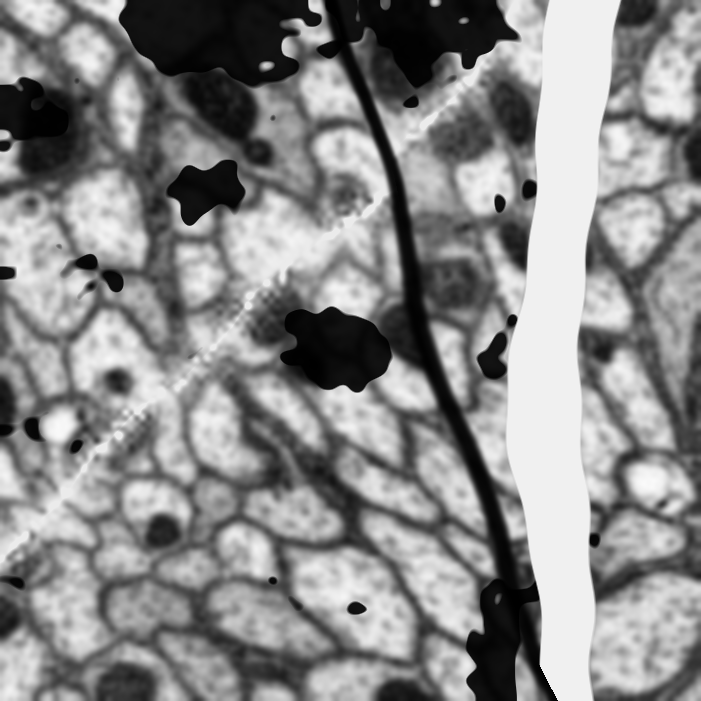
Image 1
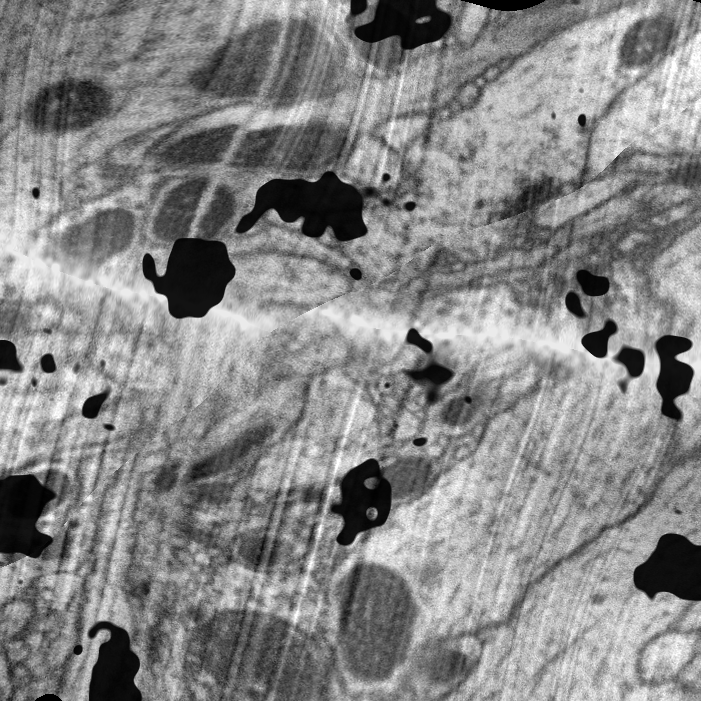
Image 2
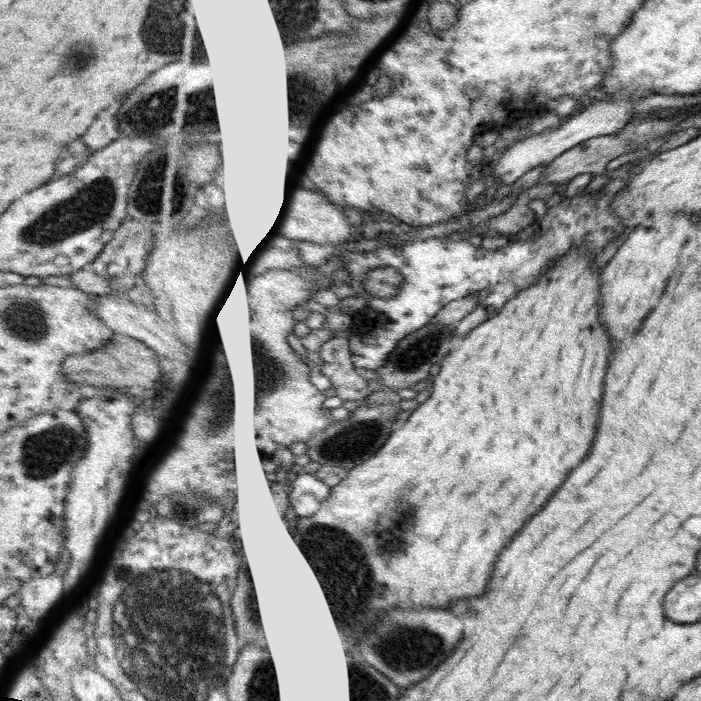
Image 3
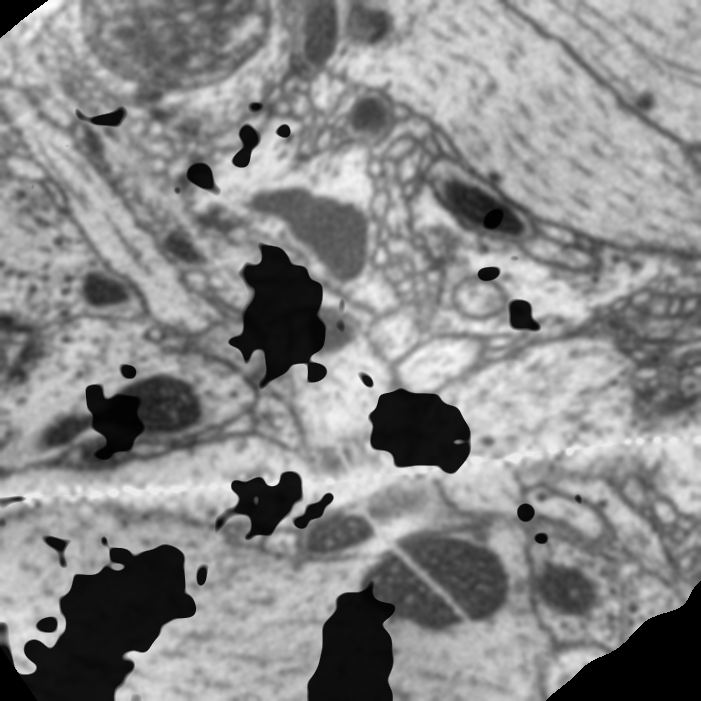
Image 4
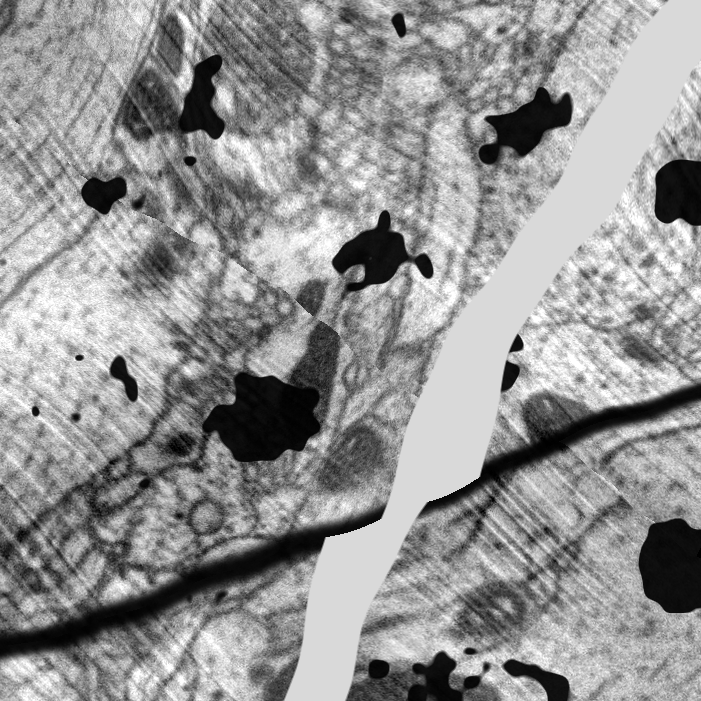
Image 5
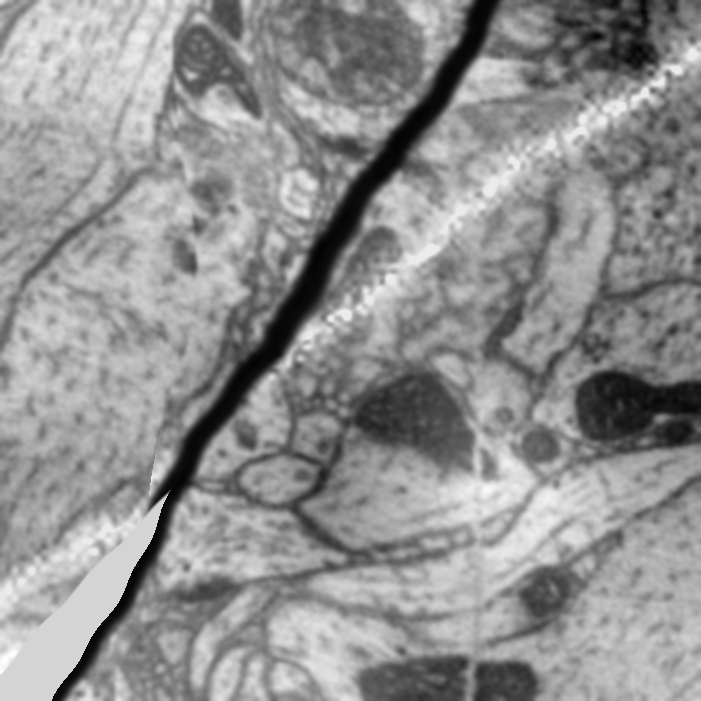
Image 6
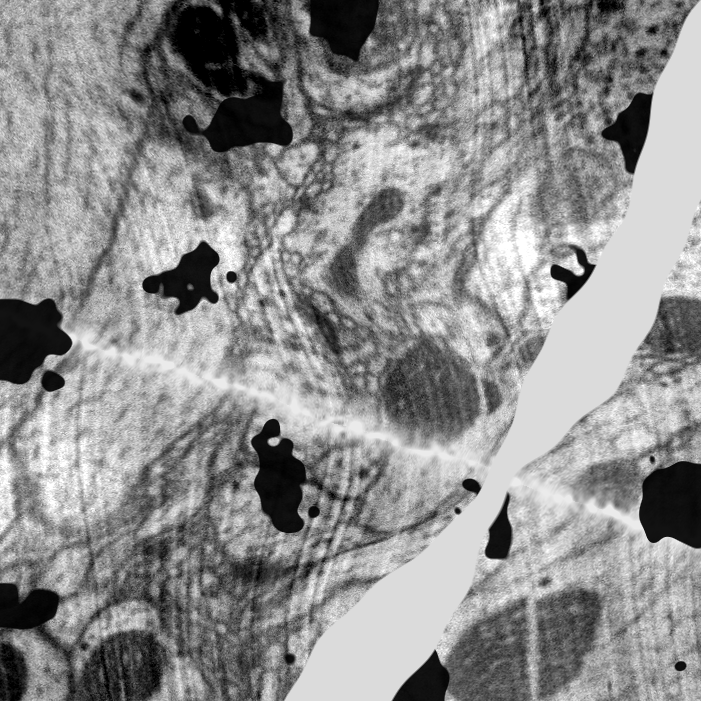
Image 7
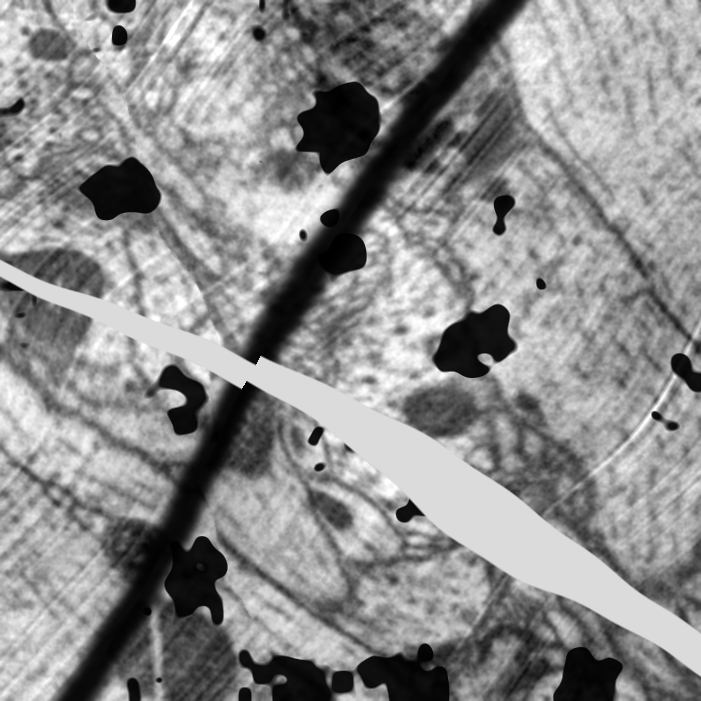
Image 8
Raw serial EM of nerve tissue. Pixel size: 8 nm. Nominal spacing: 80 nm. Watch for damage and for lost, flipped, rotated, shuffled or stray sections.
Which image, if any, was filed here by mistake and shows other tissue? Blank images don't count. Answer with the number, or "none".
1

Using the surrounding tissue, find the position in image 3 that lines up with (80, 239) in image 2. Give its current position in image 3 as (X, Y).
(66, 211)

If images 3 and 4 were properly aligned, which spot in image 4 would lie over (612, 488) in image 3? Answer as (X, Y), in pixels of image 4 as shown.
(572, 9)

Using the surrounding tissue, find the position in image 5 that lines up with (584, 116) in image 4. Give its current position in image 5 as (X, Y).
(9, 376)

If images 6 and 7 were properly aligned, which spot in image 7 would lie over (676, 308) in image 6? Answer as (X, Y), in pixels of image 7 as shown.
(696, 239)

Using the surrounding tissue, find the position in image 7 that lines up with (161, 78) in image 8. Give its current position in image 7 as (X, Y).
(535, 32)

